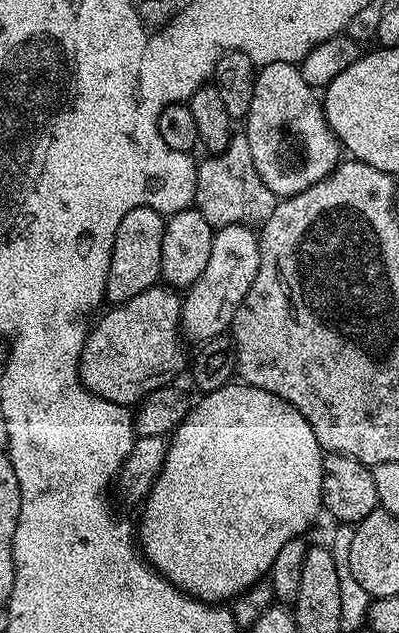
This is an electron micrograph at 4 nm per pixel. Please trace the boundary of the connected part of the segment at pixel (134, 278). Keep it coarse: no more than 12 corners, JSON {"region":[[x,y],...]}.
{"region":[[136,205],[115,231],[106,299],[160,279],[164,213]]}

